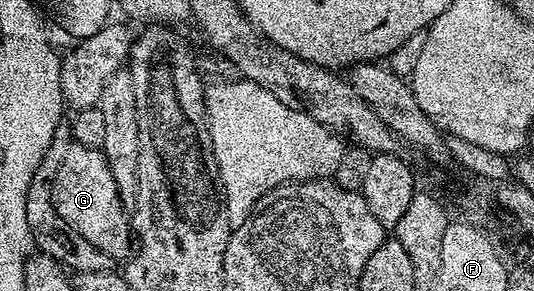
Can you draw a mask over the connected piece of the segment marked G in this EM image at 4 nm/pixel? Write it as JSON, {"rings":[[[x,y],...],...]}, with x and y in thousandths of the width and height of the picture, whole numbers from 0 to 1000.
{"rings":[[[142,495],[125,509],[125,540],[99,598],[99,698],[110,742],[118,742],[163,838],[178,838],[178,852],[213,893],[243,883],[245,749],[223,674],[223,646],[215,646],[215,605],[208,605],[195,512]]]}

